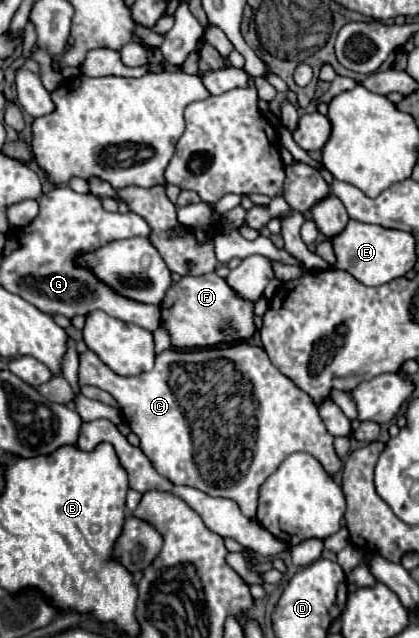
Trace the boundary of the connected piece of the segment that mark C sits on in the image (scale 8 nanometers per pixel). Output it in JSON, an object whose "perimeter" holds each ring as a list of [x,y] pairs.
{"perimeter":[[[252,343],[224,349],[168,349],[156,357],[152,371],[136,377],[116,375],[92,351],[86,351],[80,355],[80,383],[100,387],[116,399],[124,419],[128,419],[132,433],[140,437],[140,447],[156,465],[158,473],[176,485],[190,485],[212,497],[232,499],[250,519],[256,517],[262,483],[280,467],[284,457],[304,451],[316,457],[332,477],[342,469],[342,461],[332,447],[334,437],[324,427],[316,403],[270,363],[264,349]]]}

